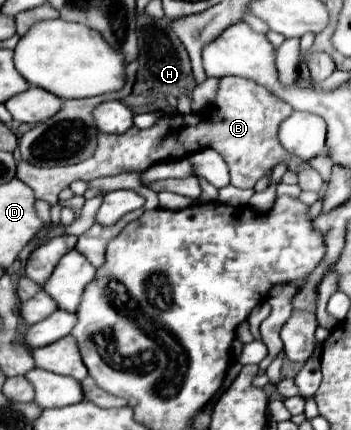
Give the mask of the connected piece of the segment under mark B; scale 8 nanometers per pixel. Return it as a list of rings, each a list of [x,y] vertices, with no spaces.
[[[223,77],[219,83],[217,99],[211,111],[205,115],[173,115],[161,119],[151,129],[131,127],[123,135],[99,133],[99,145],[91,159],[63,167],[35,167],[27,161],[19,161],[17,177],[35,191],[37,199],[55,205],[61,189],[69,187],[77,179],[91,181],[97,177],[109,177],[127,171],[145,171],[147,167],[159,161],[187,157],[199,149],[215,149],[229,165],[231,185],[239,189],[253,189],[253,185],[279,163],[285,163],[289,171],[299,173],[303,159],[285,151],[277,139],[279,123],[287,119],[291,113],[291,105],[271,95],[259,83],[245,77]]]

